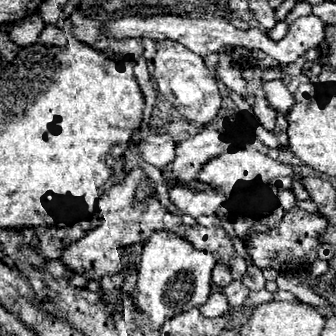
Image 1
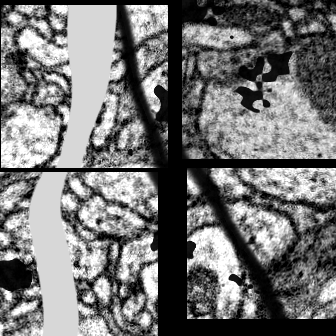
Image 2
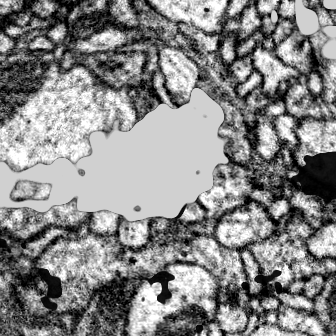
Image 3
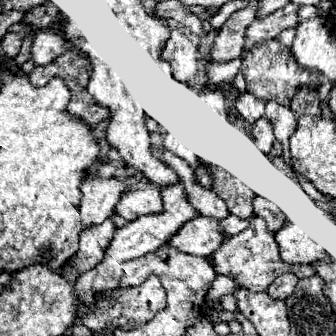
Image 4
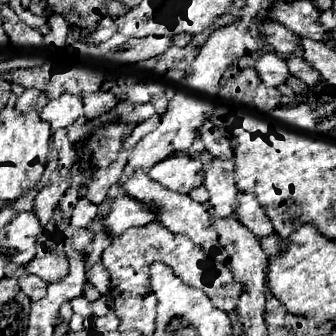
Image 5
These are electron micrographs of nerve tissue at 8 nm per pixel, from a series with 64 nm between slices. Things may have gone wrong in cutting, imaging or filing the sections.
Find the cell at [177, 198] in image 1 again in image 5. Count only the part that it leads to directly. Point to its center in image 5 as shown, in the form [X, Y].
[179, 174]

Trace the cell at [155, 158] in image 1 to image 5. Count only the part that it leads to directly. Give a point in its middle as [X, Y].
[218, 176]

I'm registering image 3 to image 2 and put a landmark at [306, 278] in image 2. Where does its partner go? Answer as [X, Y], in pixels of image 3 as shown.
[27, 289]

